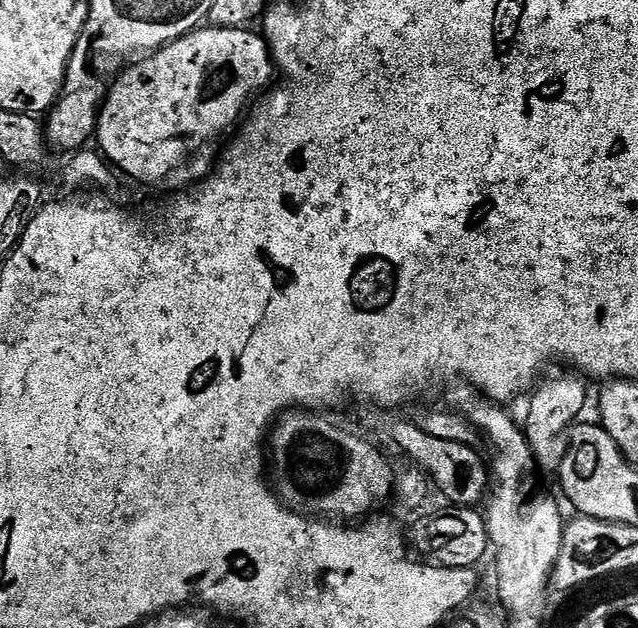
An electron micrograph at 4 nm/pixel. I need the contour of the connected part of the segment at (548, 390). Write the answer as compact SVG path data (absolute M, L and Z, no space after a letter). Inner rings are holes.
M563 366L555 367L550 369L551 373L548 371L538 381L537 387L530 393L531 405L527 408L527 424L525 423L527 441L531 446L534 463L541 471L551 472L551 474L558 473L563 455L567 452L568 441L564 437L568 435L572 425L582 417L579 415L587 404L588 384L578 371L568 370ZM562 436L563 440L559 440Z

